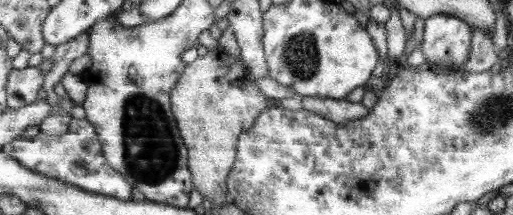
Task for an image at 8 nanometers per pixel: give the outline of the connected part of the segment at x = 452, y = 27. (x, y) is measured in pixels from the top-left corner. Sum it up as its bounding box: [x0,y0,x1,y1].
[419,16,472,72]

